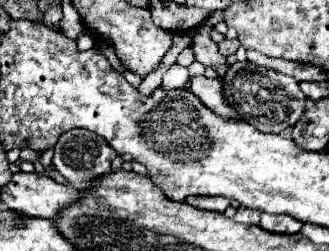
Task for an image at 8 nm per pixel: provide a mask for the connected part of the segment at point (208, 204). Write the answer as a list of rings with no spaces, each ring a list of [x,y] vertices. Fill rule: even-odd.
[[[186,197],[186,203],[196,207],[196,209],[202,209],[202,211],[218,211],[218,213],[224,213],[226,207],[230,205],[230,199],[228,197]]]

